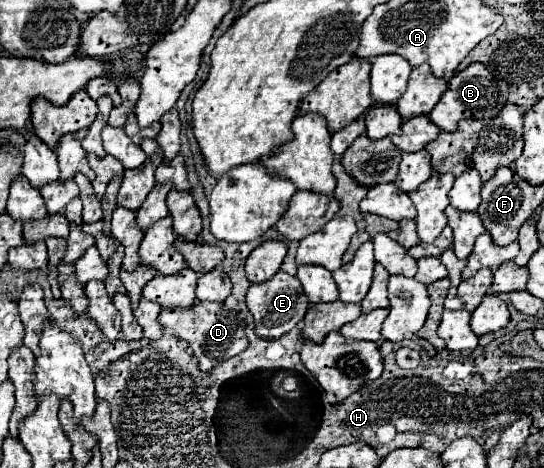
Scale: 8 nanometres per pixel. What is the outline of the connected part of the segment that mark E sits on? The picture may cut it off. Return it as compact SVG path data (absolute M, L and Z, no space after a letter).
M279 271L265 283L255 283L247 289L247 307L255 317L255 333L263 339L279 339L287 331L291 331L307 311L307 297L301 289L301 281L295 275Z

